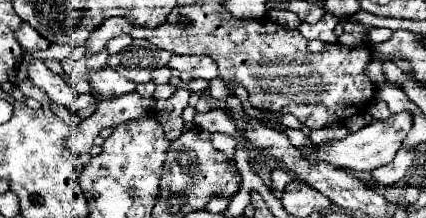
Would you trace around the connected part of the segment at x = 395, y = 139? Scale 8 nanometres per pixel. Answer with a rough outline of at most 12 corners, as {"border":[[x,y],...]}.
{"border":[[371,122],[301,152],[351,172],[395,158],[407,132]]}

